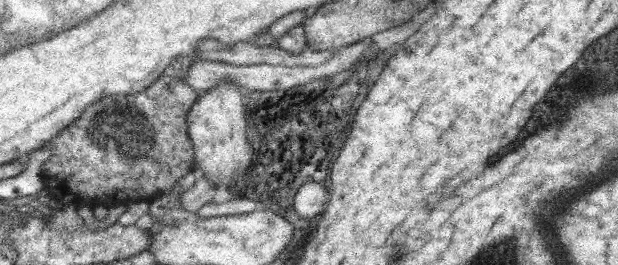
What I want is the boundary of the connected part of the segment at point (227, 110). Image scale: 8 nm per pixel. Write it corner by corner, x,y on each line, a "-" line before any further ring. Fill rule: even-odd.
220,82
206,93
198,95
187,113
187,134
194,146
195,174
206,176
214,187
223,180
230,183
250,163
250,147
244,139
244,109
242,95
232,82

